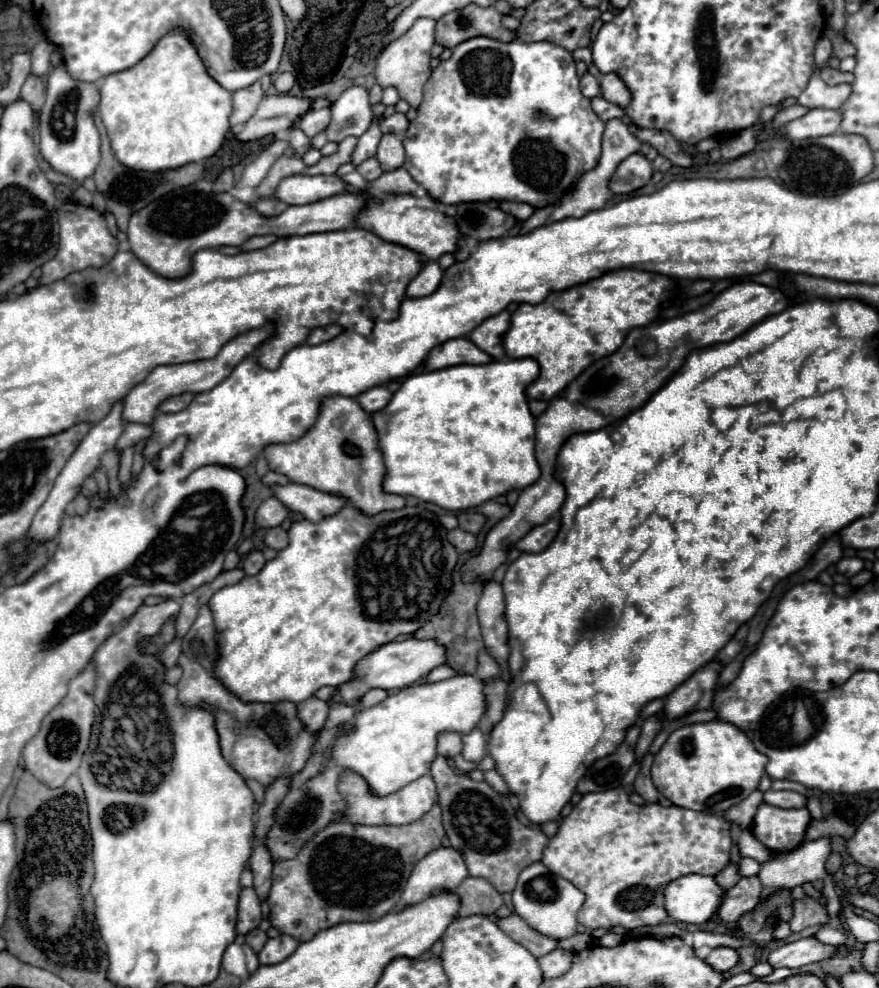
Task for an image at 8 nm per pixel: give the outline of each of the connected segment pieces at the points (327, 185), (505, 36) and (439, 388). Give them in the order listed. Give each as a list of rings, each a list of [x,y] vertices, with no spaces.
[[[292,175],[280,181],[274,195],[286,205],[306,205],[344,193],[346,187],[348,183],[344,183],[338,175]]]
[[[468,5],[460,11],[452,11],[444,15],[436,23],[436,43],[454,49],[458,43],[484,35],[500,41],[516,39],[514,31],[508,31],[500,25],[502,15],[494,7],[478,7]]]
[[[534,359],[454,365],[410,375],[394,393],[386,409],[374,415],[380,449],[384,453],[384,463],[388,465],[388,481],[384,481],[384,489],[388,489],[388,493],[418,497],[442,509],[460,511],[478,507],[514,489],[530,487],[540,477],[540,467],[532,449],[536,419],[528,407],[526,389],[538,379],[538,375],[540,365]]]

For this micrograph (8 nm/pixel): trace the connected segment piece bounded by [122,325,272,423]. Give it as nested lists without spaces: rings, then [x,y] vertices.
[[[266,325],[262,329],[254,329],[254,331],[248,331],[244,335],[238,335],[236,339],[232,339],[228,345],[222,347],[222,351],[212,357],[212,359],[204,359],[204,361],[192,361],[192,363],[180,363],[180,365],[164,365],[164,367],[156,367],[152,369],[152,373],[138,385],[134,385],[128,395],[122,399],[124,403],[124,409],[122,409],[122,419],[126,423],[152,423],[156,413],[158,413],[158,407],[162,401],[170,399],[170,397],[176,397],[176,395],[182,395],[182,393],[204,393],[212,387],[216,387],[220,381],[224,381],[224,377],[228,377],[228,373],[232,373],[232,369],[244,361],[252,351],[256,351],[256,347],[268,339],[272,333],[272,327]]]

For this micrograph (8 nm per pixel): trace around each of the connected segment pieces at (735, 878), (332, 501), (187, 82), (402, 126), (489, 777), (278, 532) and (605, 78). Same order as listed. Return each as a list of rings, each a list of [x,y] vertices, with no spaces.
[[[734,845],[734,847],[732,847],[730,865],[716,875],[716,881],[720,883],[722,889],[730,889],[730,887],[734,887],[734,885],[740,881],[740,871],[738,871],[740,859],[742,859],[742,855],[740,855],[740,851],[738,851],[738,845]]]
[[[288,483],[288,485],[274,485],[272,493],[290,509],[290,511],[298,511],[302,513],[308,521],[322,521],[324,517],[336,515],[340,511],[340,507],[344,507],[348,503],[348,499],[344,499],[342,495],[334,495],[334,493],[324,493],[318,491],[314,487],[308,485],[300,485],[300,483]]]
[[[170,29],[164,37],[160,37],[154,49],[134,67],[106,75],[100,85],[100,95],[98,113],[108,131],[116,159],[136,171],[164,171],[208,159],[220,149],[230,129],[232,93],[208,75],[198,49],[186,31],[180,29]]]
[[[394,113],[390,117],[386,117],[382,123],[380,123],[380,129],[382,133],[396,133],[396,135],[402,135],[406,129],[408,129],[410,121],[406,119],[406,115],[402,113]]]
[[[491,769],[484,773],[485,781],[499,794],[506,795],[509,793],[509,789],[506,788],[505,781],[497,773],[495,769]]]
[[[272,527],[266,531],[266,537],[264,537],[264,543],[276,551],[282,551],[286,545],[288,545],[288,535],[282,527]]]
[[[606,73],[600,77],[600,89],[602,89],[602,97],[618,107],[626,107],[632,99],[628,87],[624,85],[624,81],[616,75],[616,73]]]

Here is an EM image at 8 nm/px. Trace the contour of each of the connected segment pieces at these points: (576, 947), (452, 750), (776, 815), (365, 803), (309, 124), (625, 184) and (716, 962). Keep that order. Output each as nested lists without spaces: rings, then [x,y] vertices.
[[[576,933],[576,935],[572,935],[572,937],[562,939],[558,947],[576,953],[576,951],[580,951],[580,949],[586,949],[590,943],[592,943],[592,937],[590,937],[588,933]]]
[[[440,733],[438,753],[444,757],[456,757],[462,753],[462,737],[458,733]]]
[[[768,803],[758,807],[752,833],[774,853],[796,849],[810,823],[808,809],[782,809]]]
[[[344,769],[340,775],[338,791],[346,803],[346,811],[340,815],[340,821],[352,823],[352,825],[408,825],[412,821],[418,821],[422,815],[426,815],[432,809],[432,805],[438,803],[438,791],[436,791],[436,783],[432,775],[424,775],[408,783],[406,787],[380,797],[368,787],[362,775]]]
[[[312,109],[308,111],[302,121],[300,121],[300,129],[308,135],[308,137],[314,137],[318,135],[320,131],[324,131],[330,123],[330,109]]]
[[[632,153],[616,167],[610,179],[610,189],[616,195],[630,195],[644,187],[650,181],[652,173],[652,163],[642,153]]]
[[[716,947],[716,949],[712,949],[712,953],[706,957],[706,961],[714,967],[714,969],[718,969],[718,971],[728,971],[728,969],[732,969],[738,961],[740,961],[740,955],[738,955],[738,951],[736,949],[732,949],[732,947]]]

